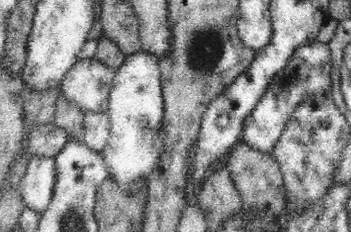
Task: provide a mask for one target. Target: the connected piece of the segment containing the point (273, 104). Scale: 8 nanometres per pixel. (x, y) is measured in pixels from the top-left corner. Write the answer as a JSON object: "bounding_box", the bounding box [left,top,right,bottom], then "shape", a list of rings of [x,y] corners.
{"bounding_box":[241,39,332,153],"shape":[[[315,39],[297,48],[286,67],[279,71],[266,93],[261,96],[259,103],[246,117],[241,133],[243,141],[255,150],[272,153],[289,116],[303,97],[318,93],[329,94],[332,82],[331,72],[332,63],[328,44]]]}

